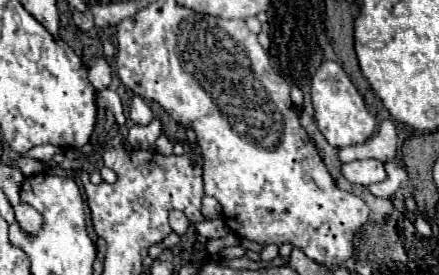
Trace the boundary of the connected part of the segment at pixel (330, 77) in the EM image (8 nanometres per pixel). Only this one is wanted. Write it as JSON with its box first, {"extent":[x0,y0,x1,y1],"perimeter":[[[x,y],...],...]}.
{"extent":[311,60,377,148],"perimeter":[[[327,60],[319,66],[311,84],[311,100],[313,100],[313,110],[315,110],[315,124],[333,148],[365,144],[377,130],[377,122],[367,110],[367,104],[361,92],[353,86],[349,76],[337,62]]]}

